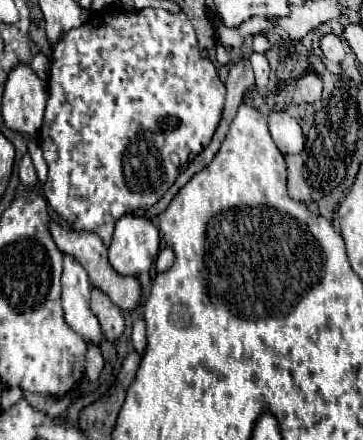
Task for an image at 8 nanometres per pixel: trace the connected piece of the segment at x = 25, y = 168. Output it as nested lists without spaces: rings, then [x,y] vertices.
[[[26,155],[20,163],[20,169],[18,169],[18,175],[20,175],[20,181],[26,185],[26,187],[34,187],[38,183],[38,175],[36,175],[36,169],[32,165],[32,159],[30,155]]]

